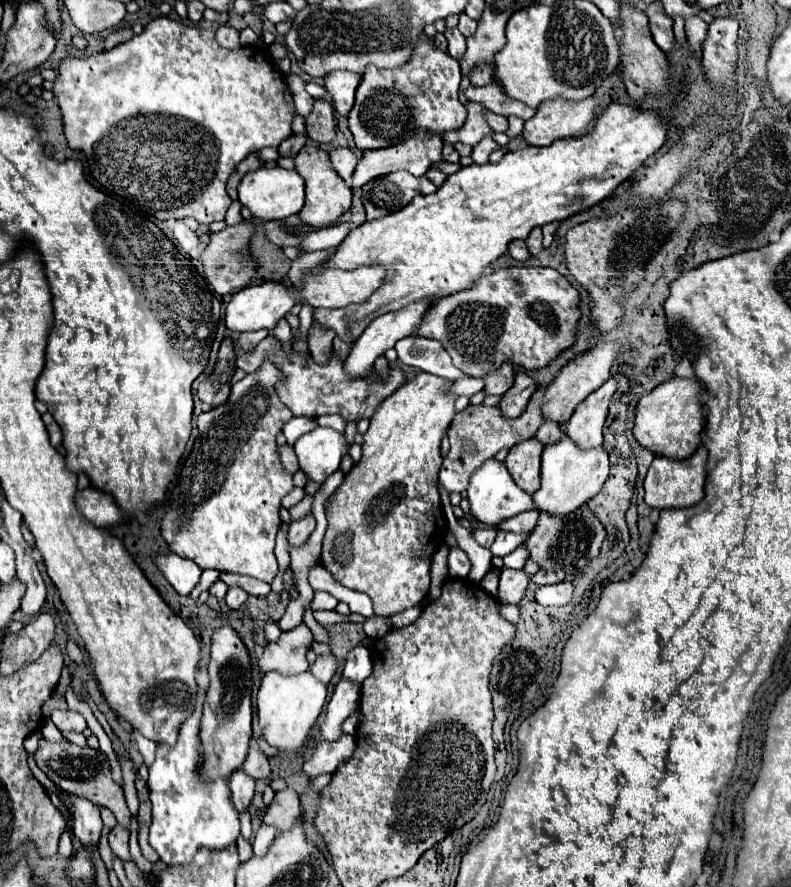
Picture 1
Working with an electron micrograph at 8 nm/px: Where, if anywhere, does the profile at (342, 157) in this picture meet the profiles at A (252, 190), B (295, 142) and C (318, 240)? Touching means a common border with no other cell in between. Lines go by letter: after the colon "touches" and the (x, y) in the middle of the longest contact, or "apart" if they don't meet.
A: apart
B: apart
C: apart

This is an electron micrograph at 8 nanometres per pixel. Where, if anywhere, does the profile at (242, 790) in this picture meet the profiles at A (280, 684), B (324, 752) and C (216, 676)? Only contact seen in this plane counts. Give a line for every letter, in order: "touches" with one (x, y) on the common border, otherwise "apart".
A: apart
B: apart
C: touches (234, 772)

